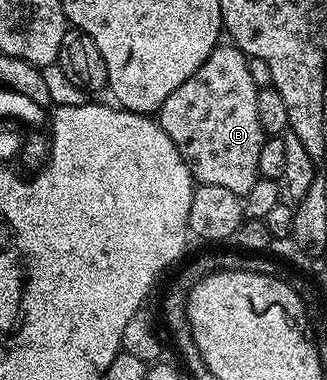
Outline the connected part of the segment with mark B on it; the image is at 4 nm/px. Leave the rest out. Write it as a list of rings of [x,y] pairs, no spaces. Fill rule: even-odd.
[[[234,44],[216,45],[209,59],[165,99],[157,114],[159,126],[173,139],[173,147],[185,159],[192,178],[201,185],[225,187],[241,198],[260,178],[257,155],[261,155],[265,140],[261,119],[257,119],[260,88],[255,85],[247,62],[247,54]]]

